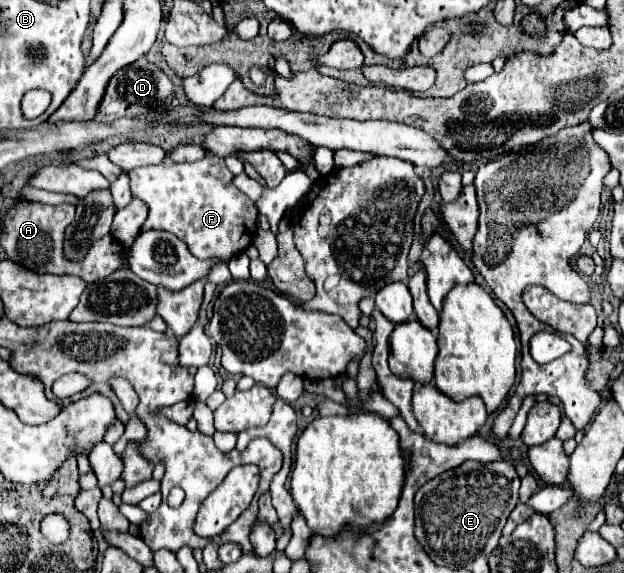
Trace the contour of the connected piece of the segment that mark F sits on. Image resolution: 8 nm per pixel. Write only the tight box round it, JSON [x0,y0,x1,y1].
[129,156,257,260]

